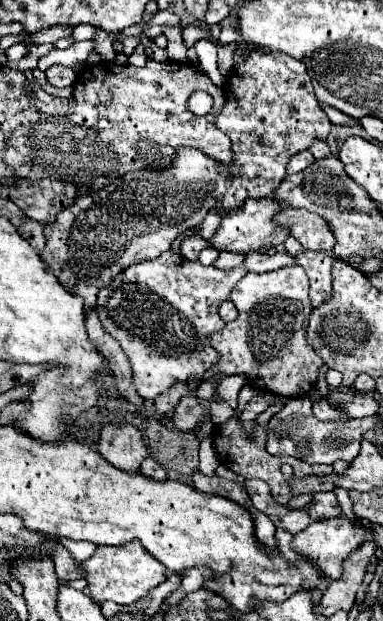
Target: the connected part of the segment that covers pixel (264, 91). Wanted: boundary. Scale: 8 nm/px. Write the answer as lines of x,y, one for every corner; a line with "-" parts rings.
248,53
246,59
238,61
230,71
224,95
226,105
216,117
216,127
224,131
232,141
234,159
228,165
206,157
206,153
202,153
200,149
182,147
178,149
178,157
174,157
174,161
166,169
124,173
102,187
98,193
78,195
72,205
58,213
54,223
44,227
46,247
40,253
42,261
54,271
66,291
84,299
86,309
96,307
96,293
104,285
108,285
120,271
124,271
132,263
148,261
168,251
172,241
198,225
208,211
216,209
218,213
226,215
234,209
240,209
250,197
272,195
286,177
286,165
290,157
308,149
316,137
326,139
332,129
330,119
316,101
306,65
286,53

